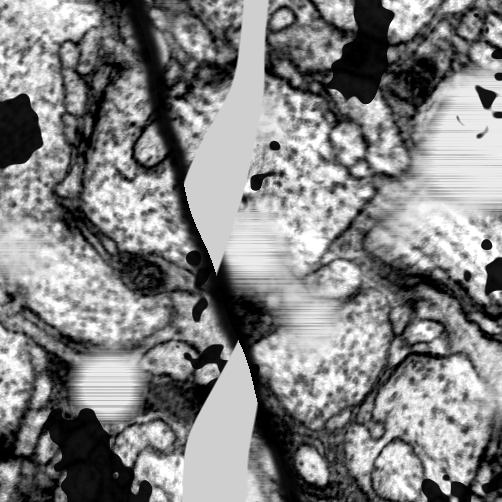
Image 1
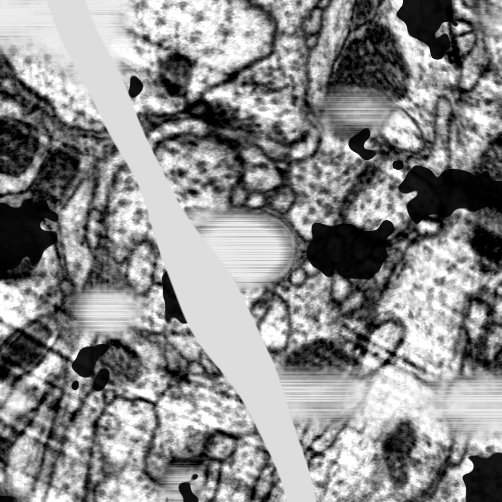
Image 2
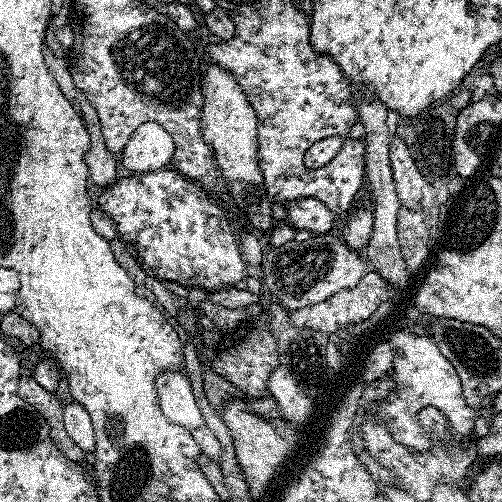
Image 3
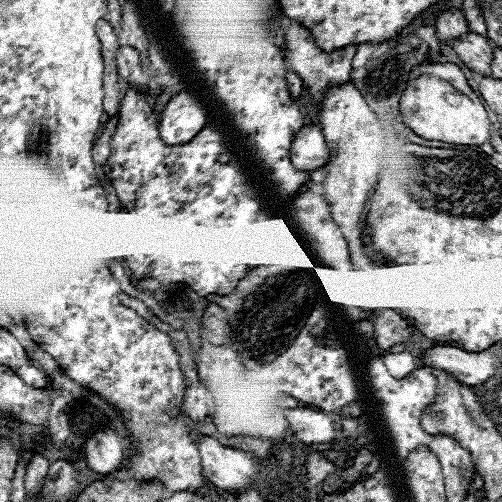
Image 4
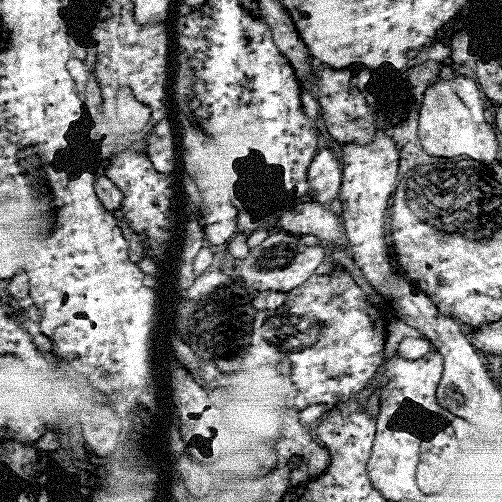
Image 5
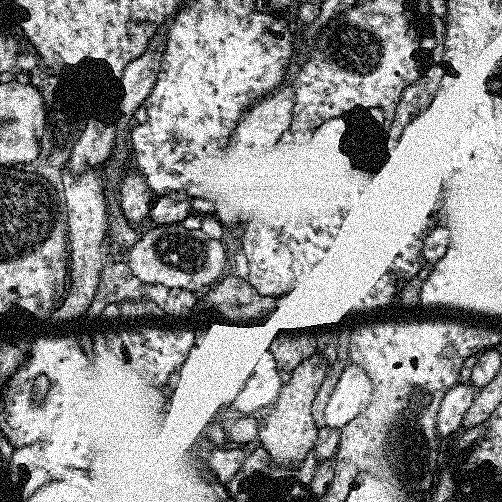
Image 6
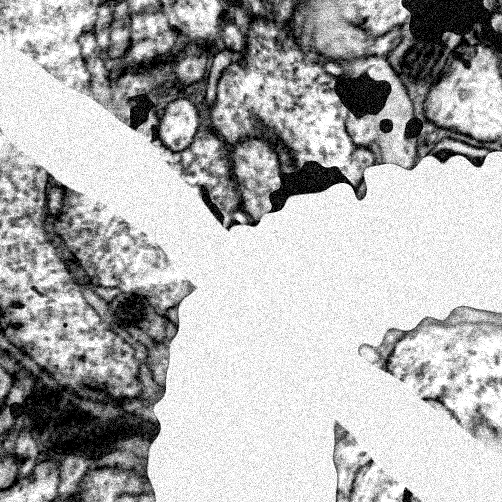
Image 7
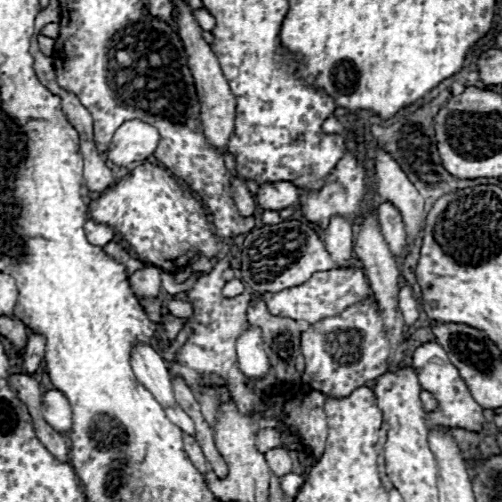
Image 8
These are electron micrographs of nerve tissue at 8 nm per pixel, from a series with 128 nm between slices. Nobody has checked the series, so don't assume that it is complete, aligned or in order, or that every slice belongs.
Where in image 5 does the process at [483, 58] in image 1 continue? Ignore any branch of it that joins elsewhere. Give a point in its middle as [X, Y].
[494, 77]

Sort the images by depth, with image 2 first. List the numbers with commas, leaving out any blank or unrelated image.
2, 8, 3, 6, 5, 4, 7, 1

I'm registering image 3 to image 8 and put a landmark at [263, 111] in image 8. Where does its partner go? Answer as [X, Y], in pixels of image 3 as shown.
[284, 124]

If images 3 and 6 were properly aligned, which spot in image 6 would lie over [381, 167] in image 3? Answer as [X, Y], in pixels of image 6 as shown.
[113, 155]

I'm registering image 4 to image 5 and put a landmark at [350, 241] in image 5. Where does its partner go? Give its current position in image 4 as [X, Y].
[335, 234]

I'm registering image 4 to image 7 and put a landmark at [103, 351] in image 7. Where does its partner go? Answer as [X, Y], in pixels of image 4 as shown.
[134, 342]

